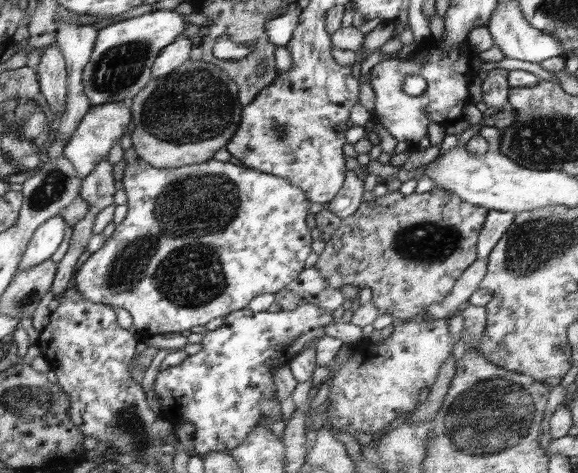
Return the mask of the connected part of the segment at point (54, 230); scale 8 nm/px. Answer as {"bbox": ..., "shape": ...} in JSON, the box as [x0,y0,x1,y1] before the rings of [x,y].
{"bbox":[19,215,66,270],"shape":[[[57,215],[41,226],[35,235],[31,236],[31,242],[24,251],[24,258],[20,260],[19,270],[28,270],[28,268],[42,264],[44,260],[50,260],[63,240],[66,224]]]}

